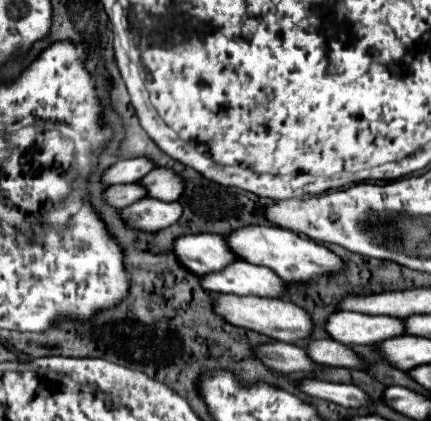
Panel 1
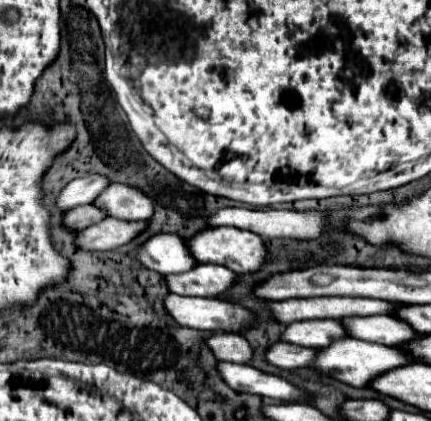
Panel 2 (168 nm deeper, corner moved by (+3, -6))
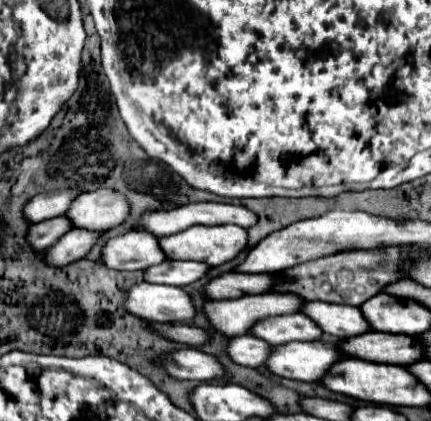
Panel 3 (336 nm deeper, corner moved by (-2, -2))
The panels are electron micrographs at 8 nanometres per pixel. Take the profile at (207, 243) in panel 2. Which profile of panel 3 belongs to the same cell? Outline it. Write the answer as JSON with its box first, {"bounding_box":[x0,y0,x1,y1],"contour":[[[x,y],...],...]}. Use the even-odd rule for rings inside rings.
{"bounding_box":[159,224,247,266],"contour":[[[221,224],[221,226],[191,226],[179,234],[159,238],[167,258],[171,260],[197,260],[207,262],[209,266],[225,264],[237,258],[247,248],[247,230],[235,224]]]}

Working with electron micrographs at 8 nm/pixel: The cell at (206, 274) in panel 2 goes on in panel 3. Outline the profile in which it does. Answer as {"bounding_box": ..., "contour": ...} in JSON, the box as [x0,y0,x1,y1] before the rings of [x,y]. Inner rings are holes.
{"bounding_box":[145,260,211,286],"contour":[[[167,260],[159,266],[151,266],[151,270],[145,272],[145,282],[151,284],[169,284],[169,286],[189,286],[201,278],[207,276],[211,270],[205,262],[177,262]]]}

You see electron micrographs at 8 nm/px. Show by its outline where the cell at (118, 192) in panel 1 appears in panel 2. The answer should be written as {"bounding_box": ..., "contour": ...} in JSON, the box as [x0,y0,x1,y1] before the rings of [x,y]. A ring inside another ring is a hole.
{"bounding_box":[62,204,106,232],"contour":[[[86,204],[86,206],[78,206],[74,210],[64,212],[62,214],[62,226],[68,230],[74,230],[74,232],[80,232],[80,230],[88,228],[90,224],[96,224],[104,218],[106,218],[106,214],[100,208]]]}

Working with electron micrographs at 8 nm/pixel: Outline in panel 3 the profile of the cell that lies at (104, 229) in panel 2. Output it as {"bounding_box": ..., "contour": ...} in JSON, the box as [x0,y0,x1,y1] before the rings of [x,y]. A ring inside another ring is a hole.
{"bounding_box":[47,228,103,266],"contour":[[[73,228],[49,248],[47,258],[51,258],[51,262],[55,262],[55,266],[65,266],[67,262],[85,258],[101,236],[103,236],[103,232]]]}

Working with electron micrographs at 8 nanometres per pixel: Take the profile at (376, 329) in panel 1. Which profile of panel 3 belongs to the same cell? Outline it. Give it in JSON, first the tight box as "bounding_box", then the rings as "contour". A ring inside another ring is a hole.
{"bounding_box":[253,314,323,346],"contour":[[[287,314],[279,318],[267,318],[253,326],[253,336],[259,336],[273,346],[283,346],[295,340],[321,340],[323,330],[305,314]]]}

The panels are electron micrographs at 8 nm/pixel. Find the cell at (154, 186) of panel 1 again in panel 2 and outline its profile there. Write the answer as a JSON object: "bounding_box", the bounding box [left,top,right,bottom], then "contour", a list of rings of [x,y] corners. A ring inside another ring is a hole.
{"bounding_box":[92,184,154,222],"contour":[[[110,184],[92,204],[102,208],[106,216],[128,222],[148,220],[154,212],[150,196],[124,184]]]}

